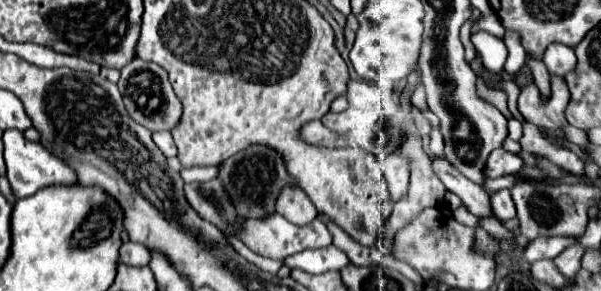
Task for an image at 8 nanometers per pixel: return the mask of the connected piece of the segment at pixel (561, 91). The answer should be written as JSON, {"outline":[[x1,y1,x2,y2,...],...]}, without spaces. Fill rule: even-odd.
{"outline":[[549,74,549,78,551,78,551,100,543,102,539,88,533,82,529,82,519,94,519,112,525,120,537,124,541,130,543,128,549,130,555,138,563,140,565,136,559,126,567,124,565,108,569,102,569,90,561,76]]}

